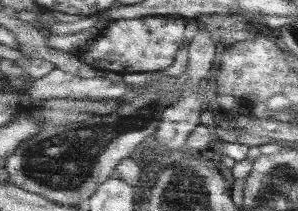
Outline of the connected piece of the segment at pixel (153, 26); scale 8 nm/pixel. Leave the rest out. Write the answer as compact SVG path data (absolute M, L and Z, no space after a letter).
M144 16L136 20L110 22L110 26L104 28L96 38L78 48L74 56L96 70L106 70L108 74L158 74L174 64L174 56L186 40L184 28L186 18L182 16Z

